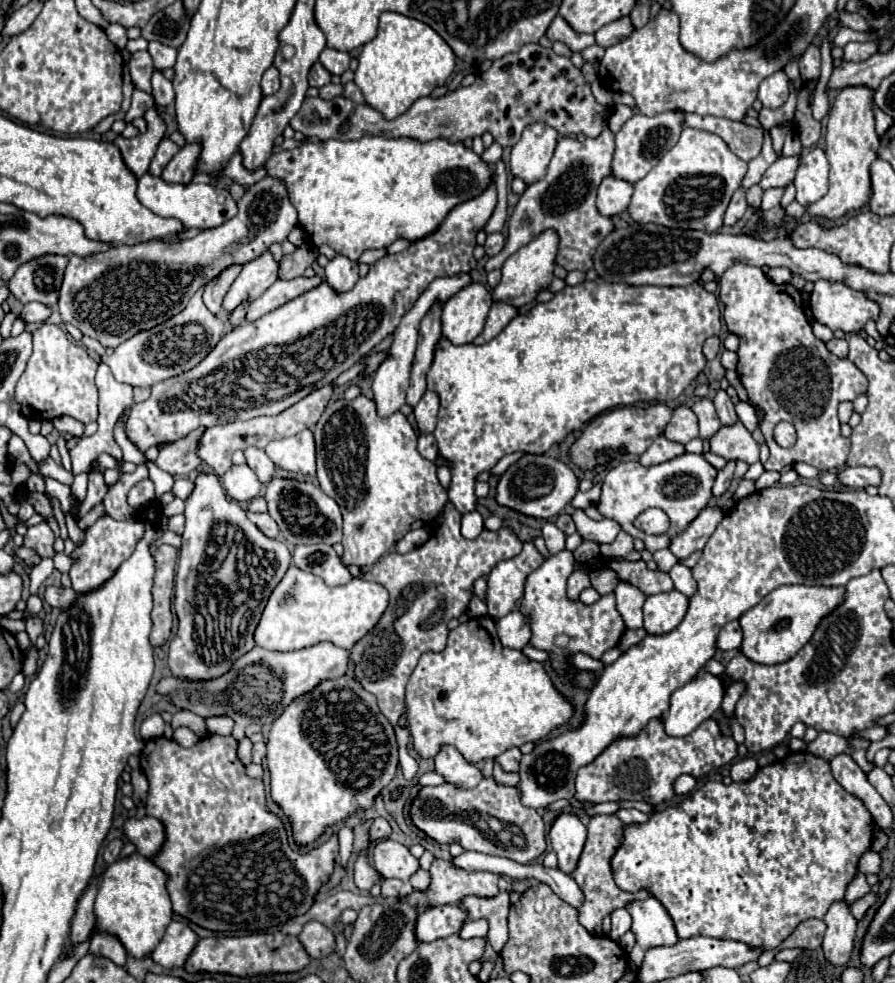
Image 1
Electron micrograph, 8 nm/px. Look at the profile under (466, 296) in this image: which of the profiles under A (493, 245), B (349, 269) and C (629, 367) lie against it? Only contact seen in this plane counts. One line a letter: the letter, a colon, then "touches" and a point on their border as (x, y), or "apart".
A: apart
B: apart
C: touches (455, 343)

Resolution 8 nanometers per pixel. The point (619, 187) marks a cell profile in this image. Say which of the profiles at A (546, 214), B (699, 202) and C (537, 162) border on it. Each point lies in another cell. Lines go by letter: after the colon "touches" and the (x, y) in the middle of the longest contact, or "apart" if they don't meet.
A: touches (596, 198)
B: touches (631, 197)
C: apart

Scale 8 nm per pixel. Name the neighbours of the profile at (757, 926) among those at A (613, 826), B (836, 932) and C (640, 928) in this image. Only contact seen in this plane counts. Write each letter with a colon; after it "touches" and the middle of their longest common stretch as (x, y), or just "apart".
A: touches (613, 873)
B: touches (830, 906)
C: touches (668, 915)

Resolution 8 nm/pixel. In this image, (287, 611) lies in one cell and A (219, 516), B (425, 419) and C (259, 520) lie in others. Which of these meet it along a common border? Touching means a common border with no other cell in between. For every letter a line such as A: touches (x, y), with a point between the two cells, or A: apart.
A: touches (266, 602)
B: apart
C: apart

